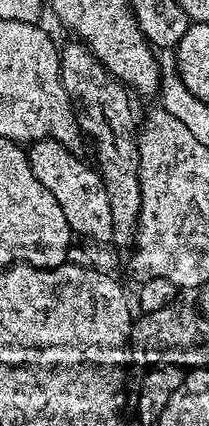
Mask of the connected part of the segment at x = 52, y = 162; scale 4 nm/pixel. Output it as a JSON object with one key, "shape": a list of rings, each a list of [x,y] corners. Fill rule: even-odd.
{"shape":[[[43,138],[39,142],[30,143],[27,159],[33,168],[33,176],[37,176],[37,180],[41,180],[41,184],[45,184],[45,188],[49,188],[49,192],[53,192],[57,204],[61,204],[61,212],[65,212],[65,220],[69,220],[72,235],[79,237],[80,234],[81,237],[88,238],[91,242],[110,243],[113,236],[113,212],[109,209],[109,196],[105,192],[103,176],[98,169],[91,164],[86,166],[79,159],[76,151],[62,146],[60,142],[55,142],[51,138]]]}

